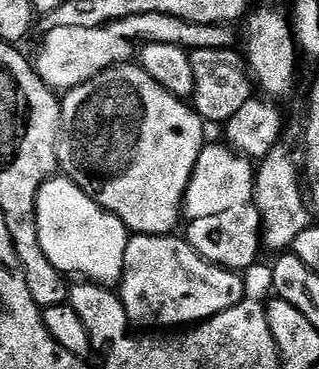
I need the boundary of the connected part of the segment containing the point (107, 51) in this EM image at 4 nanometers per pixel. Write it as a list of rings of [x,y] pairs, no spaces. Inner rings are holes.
[[[72,25],[66,28],[51,28],[44,34],[41,48],[37,51],[37,59],[35,58],[35,70],[38,77],[57,93],[75,89],[109,67],[128,64],[135,55],[134,44],[119,37],[119,33],[115,33],[109,25],[95,28]]]

